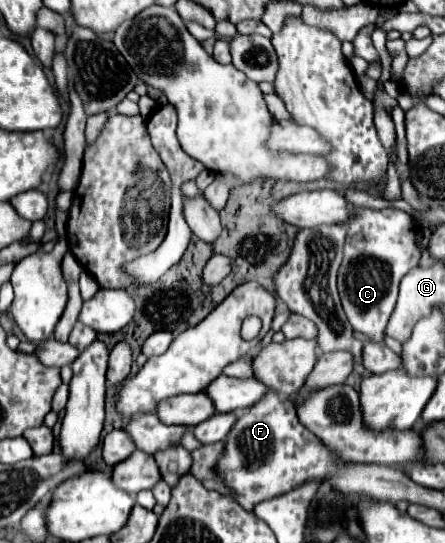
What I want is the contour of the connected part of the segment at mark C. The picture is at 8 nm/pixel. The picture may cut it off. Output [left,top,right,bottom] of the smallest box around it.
[337,209,421,343]

